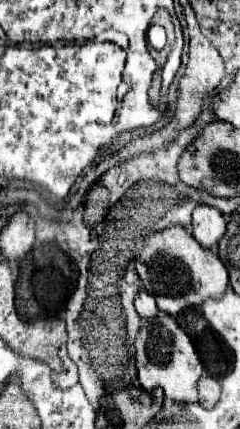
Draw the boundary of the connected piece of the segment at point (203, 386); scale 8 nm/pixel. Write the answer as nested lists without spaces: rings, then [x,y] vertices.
[[[201,377],[197,391],[199,391],[199,403],[201,403],[205,409],[211,409],[211,407],[215,407],[215,403],[219,401],[221,385],[219,385],[213,377]]]

